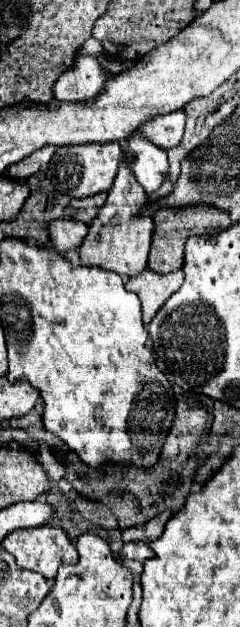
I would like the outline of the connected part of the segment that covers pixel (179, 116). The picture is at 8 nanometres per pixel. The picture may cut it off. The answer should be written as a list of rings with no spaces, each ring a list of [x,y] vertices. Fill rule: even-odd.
[[[171,111],[169,115],[157,115],[157,119],[151,119],[149,123],[141,125],[141,135],[155,143],[157,147],[169,149],[175,147],[183,137],[185,127],[185,113],[183,111]]]

